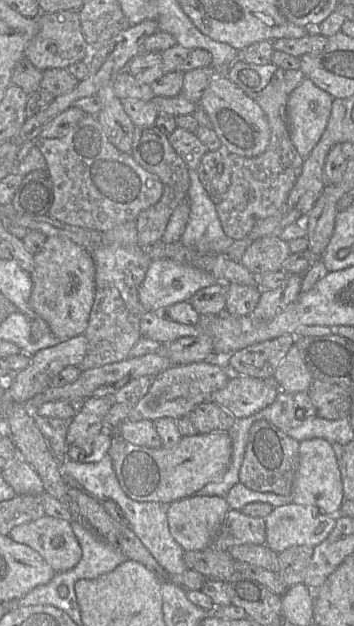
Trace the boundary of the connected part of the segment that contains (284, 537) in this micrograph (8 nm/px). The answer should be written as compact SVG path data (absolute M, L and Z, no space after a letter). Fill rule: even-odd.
M290 502L274 507L265 517L266 545L280 553L295 545L316 546L332 531L336 515Z

